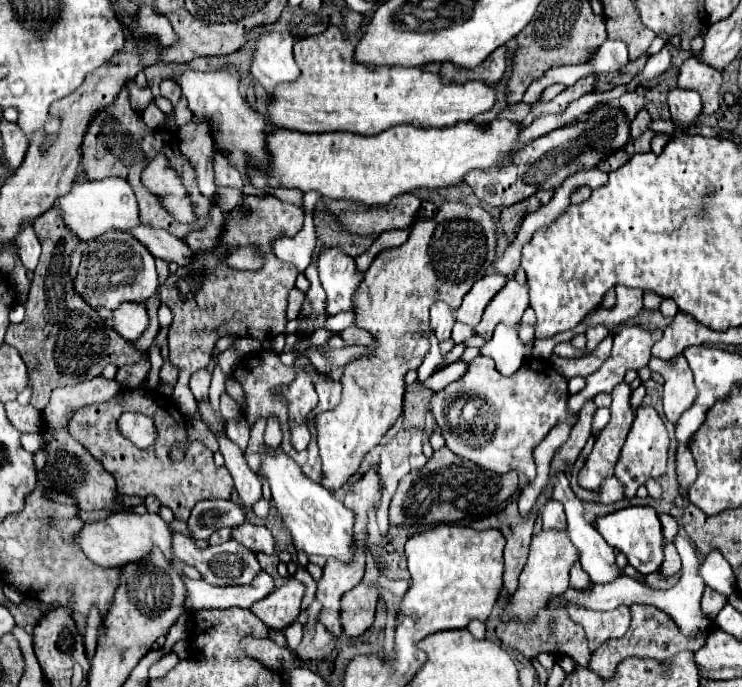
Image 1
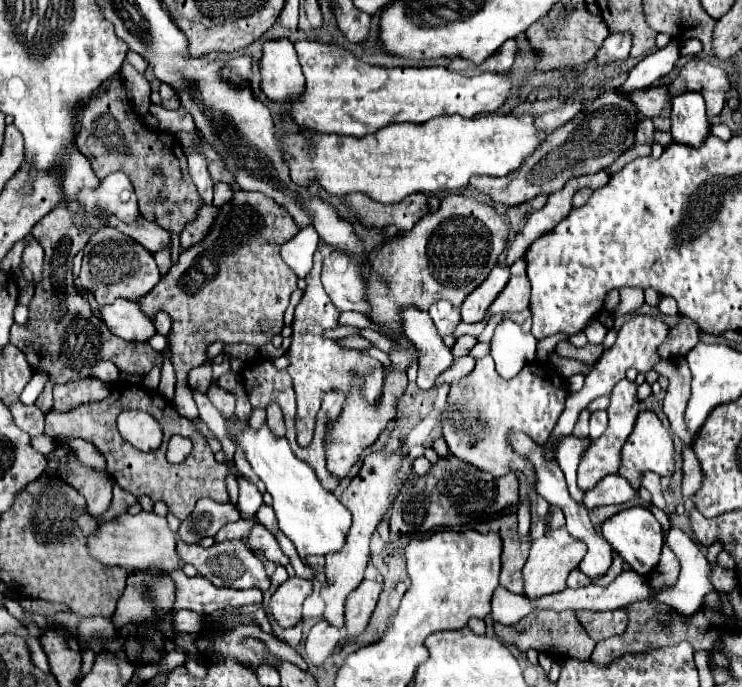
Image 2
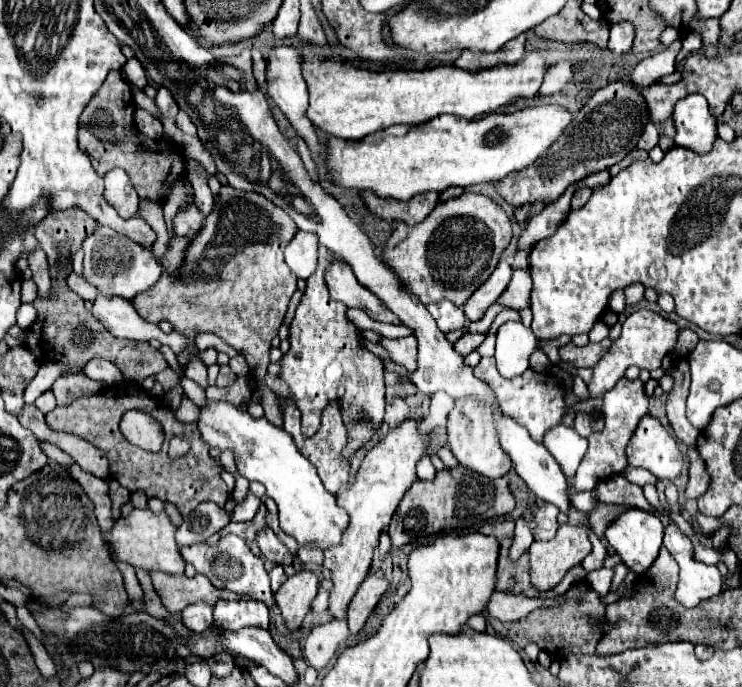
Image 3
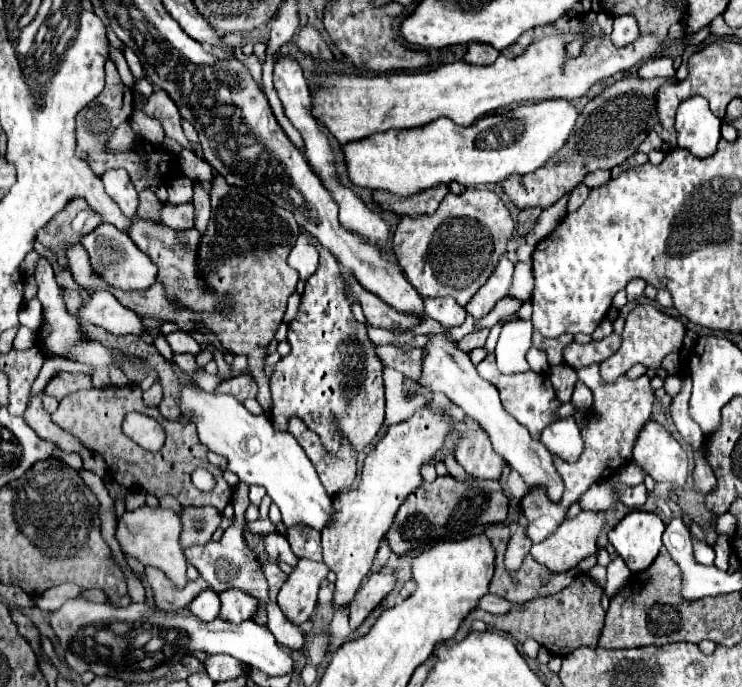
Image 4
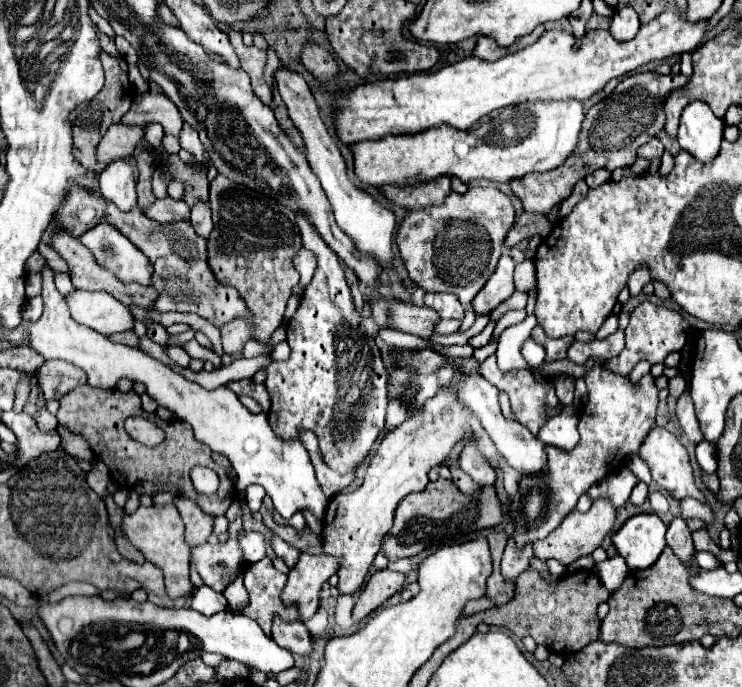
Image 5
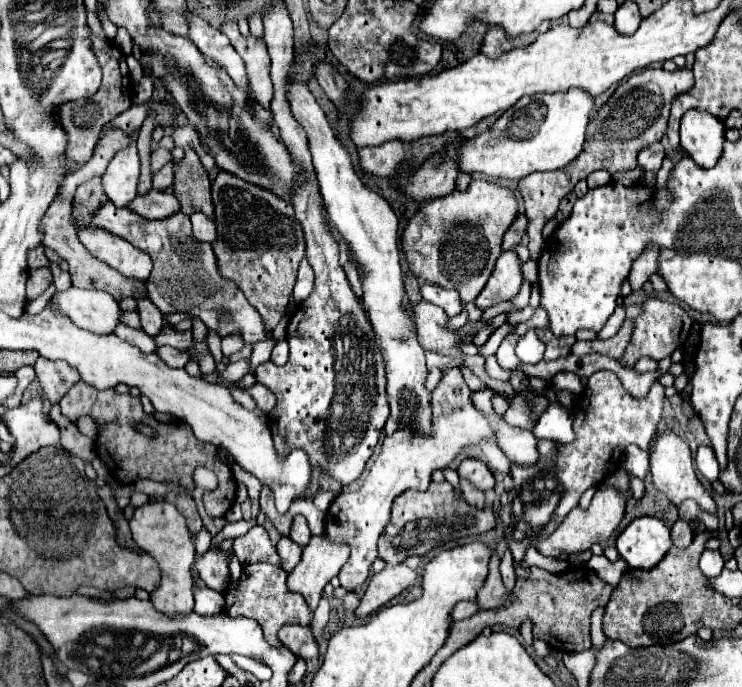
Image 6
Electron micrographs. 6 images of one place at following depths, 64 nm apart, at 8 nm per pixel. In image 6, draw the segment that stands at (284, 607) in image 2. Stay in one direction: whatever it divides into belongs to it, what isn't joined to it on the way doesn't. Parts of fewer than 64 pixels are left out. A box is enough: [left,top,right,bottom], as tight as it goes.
[288,536,350,610]

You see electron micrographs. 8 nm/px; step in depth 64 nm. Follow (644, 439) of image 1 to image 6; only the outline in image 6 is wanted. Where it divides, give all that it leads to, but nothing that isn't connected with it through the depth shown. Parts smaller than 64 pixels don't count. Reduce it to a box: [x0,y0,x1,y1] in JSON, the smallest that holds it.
[650,432,716,514]

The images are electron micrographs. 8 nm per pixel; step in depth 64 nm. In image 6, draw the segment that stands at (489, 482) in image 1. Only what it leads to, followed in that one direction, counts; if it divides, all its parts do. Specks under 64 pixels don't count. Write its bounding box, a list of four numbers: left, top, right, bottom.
[378,482,496,564]

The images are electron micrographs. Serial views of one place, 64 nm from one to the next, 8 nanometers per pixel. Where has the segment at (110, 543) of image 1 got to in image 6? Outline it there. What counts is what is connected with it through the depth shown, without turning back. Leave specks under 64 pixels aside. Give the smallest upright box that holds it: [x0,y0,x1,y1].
[130,500,194,616]

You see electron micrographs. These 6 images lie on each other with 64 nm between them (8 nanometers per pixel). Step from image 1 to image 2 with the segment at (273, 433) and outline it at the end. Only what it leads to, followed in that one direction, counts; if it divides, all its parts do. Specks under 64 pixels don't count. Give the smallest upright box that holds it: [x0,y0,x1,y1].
[266,402,284,436]

